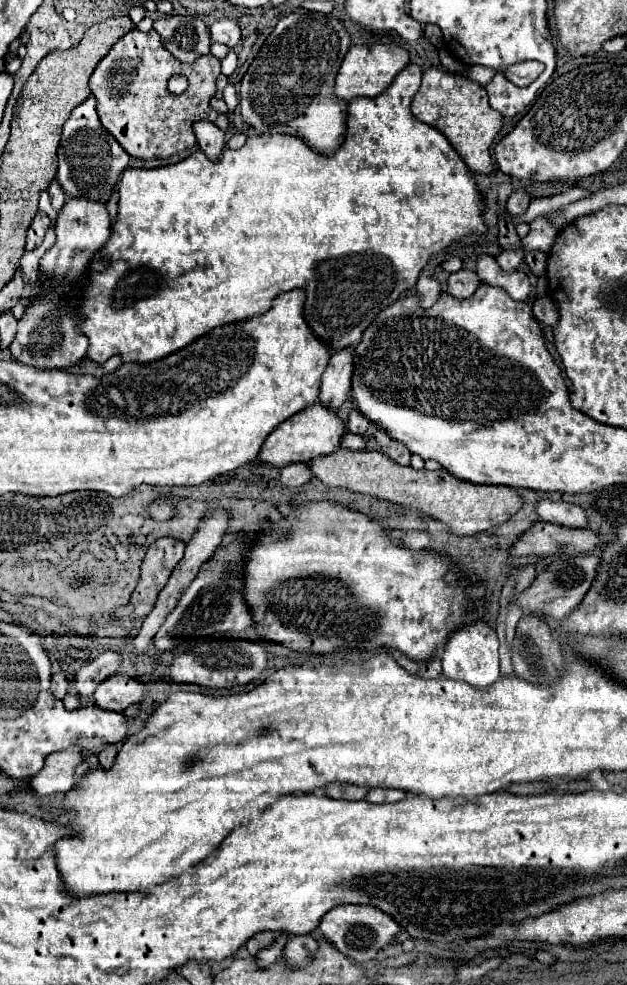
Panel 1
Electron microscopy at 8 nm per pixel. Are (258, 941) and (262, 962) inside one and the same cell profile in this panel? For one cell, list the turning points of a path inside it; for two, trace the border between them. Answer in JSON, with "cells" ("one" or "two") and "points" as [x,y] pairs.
{"cells":"two","points":[[254,958],[257,955],[257,952],[259,952],[259,950],[265,949],[267,946],[270,946],[276,940],[276,937],[278,937],[278,933]]}

